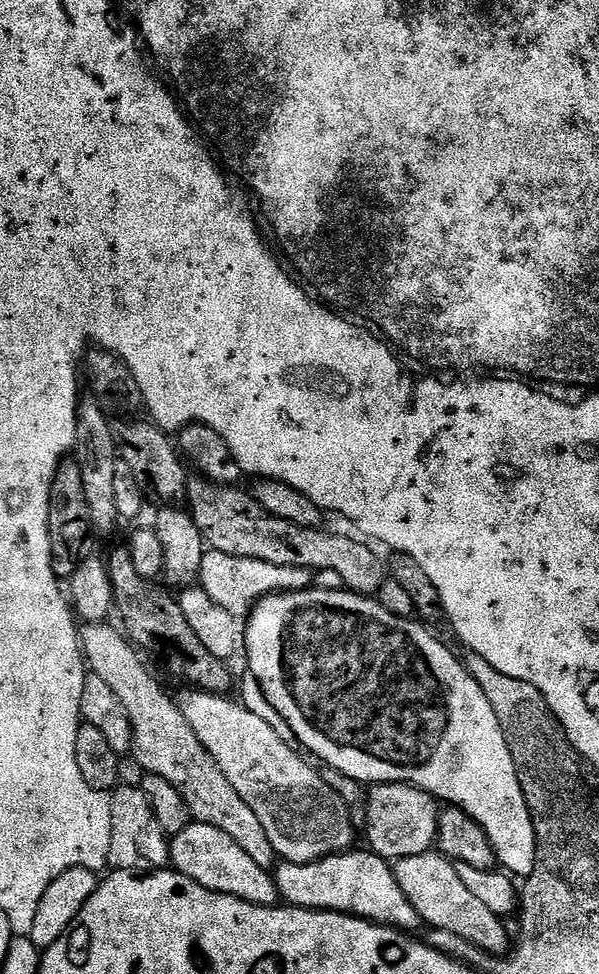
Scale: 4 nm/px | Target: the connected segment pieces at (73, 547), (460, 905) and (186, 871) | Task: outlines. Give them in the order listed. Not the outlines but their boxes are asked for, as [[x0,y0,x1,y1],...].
[[48,460,95,580],[394,850,510,957],[170,823,280,908]]

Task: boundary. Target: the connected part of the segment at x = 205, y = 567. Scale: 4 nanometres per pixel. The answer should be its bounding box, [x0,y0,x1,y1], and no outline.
[198,550,314,618]

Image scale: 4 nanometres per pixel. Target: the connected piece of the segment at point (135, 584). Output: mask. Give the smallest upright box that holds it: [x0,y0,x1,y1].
[107,547,234,694]

